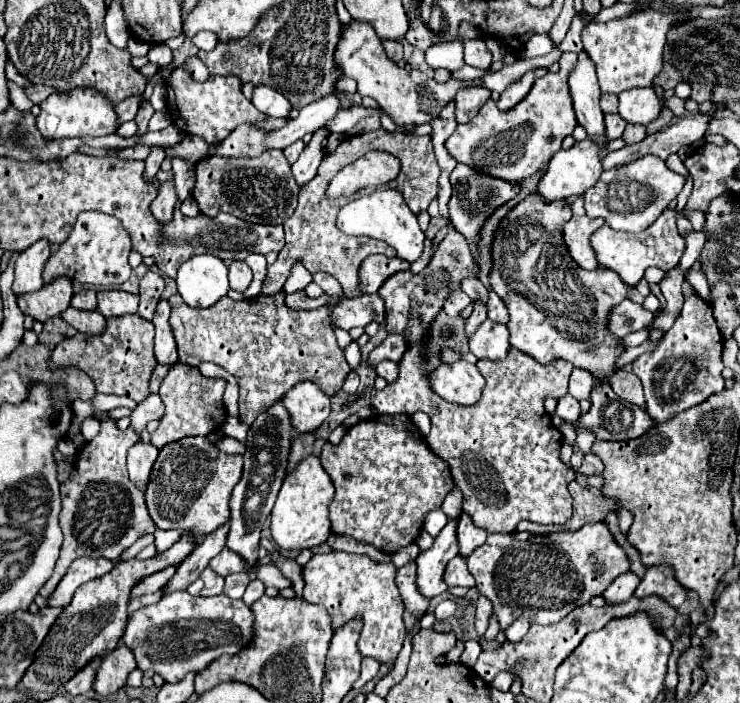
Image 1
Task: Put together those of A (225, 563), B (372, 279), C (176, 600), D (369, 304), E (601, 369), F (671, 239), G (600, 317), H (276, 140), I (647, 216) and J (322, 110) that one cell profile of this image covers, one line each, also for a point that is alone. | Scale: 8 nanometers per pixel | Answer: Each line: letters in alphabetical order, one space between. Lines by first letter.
A
B
C
D
E G
F
H J
I

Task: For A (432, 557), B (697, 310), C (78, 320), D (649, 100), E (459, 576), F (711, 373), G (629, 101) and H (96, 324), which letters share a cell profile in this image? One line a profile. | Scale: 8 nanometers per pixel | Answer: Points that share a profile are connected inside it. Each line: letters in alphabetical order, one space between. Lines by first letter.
A
B F
C H
D G
E

